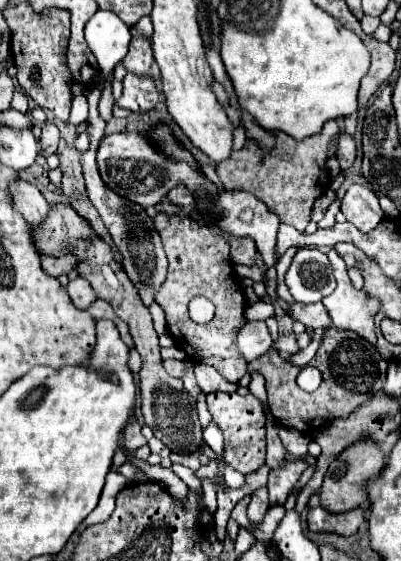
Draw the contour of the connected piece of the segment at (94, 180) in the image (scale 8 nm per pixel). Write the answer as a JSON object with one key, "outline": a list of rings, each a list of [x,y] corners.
{"outline":[[[89,87],[85,91],[85,97],[89,101],[89,127],[87,127],[87,131],[89,131],[89,137],[91,137],[91,147],[89,147],[89,151],[83,153],[81,163],[83,163],[85,185],[87,185],[87,197],[93,203],[93,207],[99,211],[105,227],[109,229],[109,233],[113,237],[113,243],[121,251],[121,255],[125,259],[125,271],[127,271],[129,279],[137,287],[143,303],[149,305],[153,301],[155,289],[159,289],[159,285],[163,283],[165,273],[167,273],[167,257],[165,257],[165,251],[163,251],[163,245],[161,245],[161,237],[159,237],[159,233],[153,225],[153,219],[145,213],[145,209],[141,205],[137,205],[129,199],[123,199],[121,195],[117,195],[113,189],[109,189],[103,183],[103,179],[97,171],[97,163],[95,163],[95,151],[97,151],[99,141],[105,133],[105,121],[99,119],[99,113],[97,113],[101,91],[97,87]]]}

